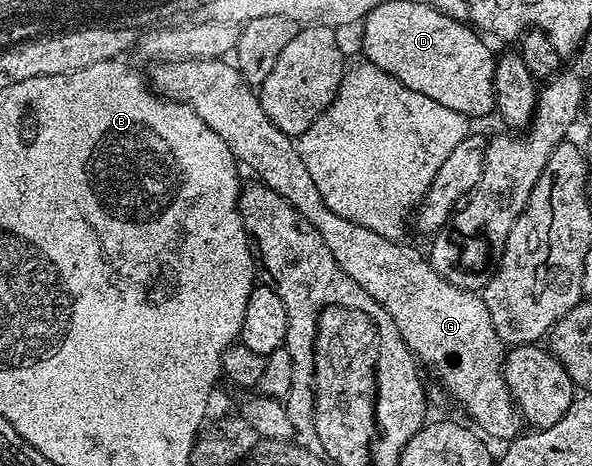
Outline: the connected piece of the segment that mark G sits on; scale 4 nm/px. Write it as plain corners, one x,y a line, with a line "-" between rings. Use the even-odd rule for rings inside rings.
181,58
149,68
149,81
161,97
184,104
200,116
228,144
235,163
246,165
261,185
284,196
320,232
336,264
392,316
415,359
423,367
430,366
439,384
466,409
473,425
487,439
517,438
524,423
502,375
504,343
496,336
496,328
492,328
492,316
488,316
481,293
462,290
444,280
432,268
429,257
414,246
405,246
405,241
385,238
352,220
344,220
344,216
336,216
324,204
312,176
308,176
295,139
268,120
255,87
242,77
237,65
220,58

